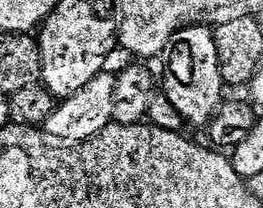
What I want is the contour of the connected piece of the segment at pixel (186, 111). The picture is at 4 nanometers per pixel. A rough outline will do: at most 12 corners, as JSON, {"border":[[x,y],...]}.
{"border":[[185,26],[163,55],[163,94],[208,127],[223,101],[213,30]]}

